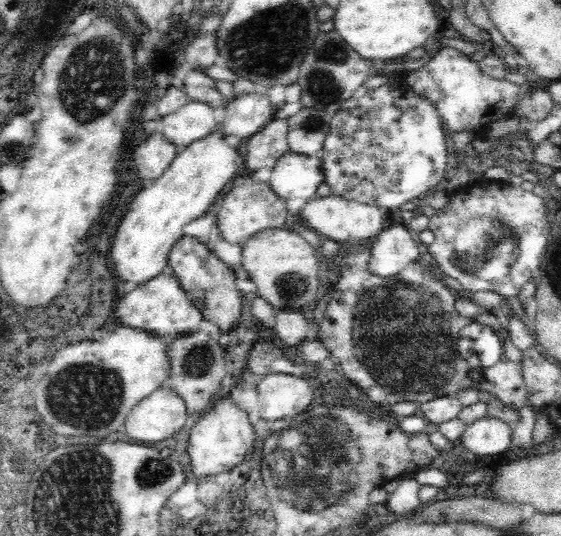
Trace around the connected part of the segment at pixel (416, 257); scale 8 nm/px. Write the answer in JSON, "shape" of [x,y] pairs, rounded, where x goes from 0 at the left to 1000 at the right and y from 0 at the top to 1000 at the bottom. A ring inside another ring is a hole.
{"shape":[[[724,422],[684,425],[667,450],[656,483],[656,506],[674,517],[699,517],[738,489],[752,487],[756,465]]]}

